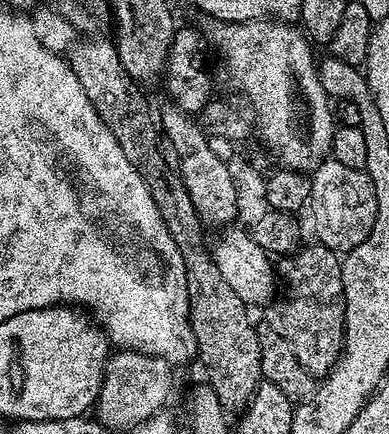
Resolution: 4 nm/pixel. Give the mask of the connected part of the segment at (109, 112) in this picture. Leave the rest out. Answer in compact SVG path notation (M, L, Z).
M105 37L82 38L68 52L67 62L72 67L75 77L79 77L79 85L83 85L83 93L87 93L87 97L95 105L99 117L107 125L107 129L111 129L111 133L115 133L115 141L119 141L119 149L123 149L123 153L127 153L127 161L131 161L131 165L135 165L135 169L139 169L143 181L147 181L147 185L151 189L151 197L155 197L155 205L159 205L159 213L163 217L171 237L175 237L175 243L179 245L187 273L189 320L193 325L197 341L196 358L201 359L202 365L205 366L205 375L209 378L206 379L208 386L213 388L222 407L226 412L240 413L244 411L250 397L255 393L258 383L263 379L257 327L249 324L250 308L239 297L239 293L235 293L235 289L231 289L231 285L227 285L223 273L219 273L219 267L213 260L210 244L205 244L204 229L206 230L206 228L203 226L202 217L195 209L180 174L167 169L167 161L163 161L163 153L159 153L161 144L159 127L155 122L155 111L149 108L148 97L141 92L144 91L142 84L138 83L136 79L132 79L127 73L127 69L123 69L123 61L119 61L116 42L109 40L108 43Z

